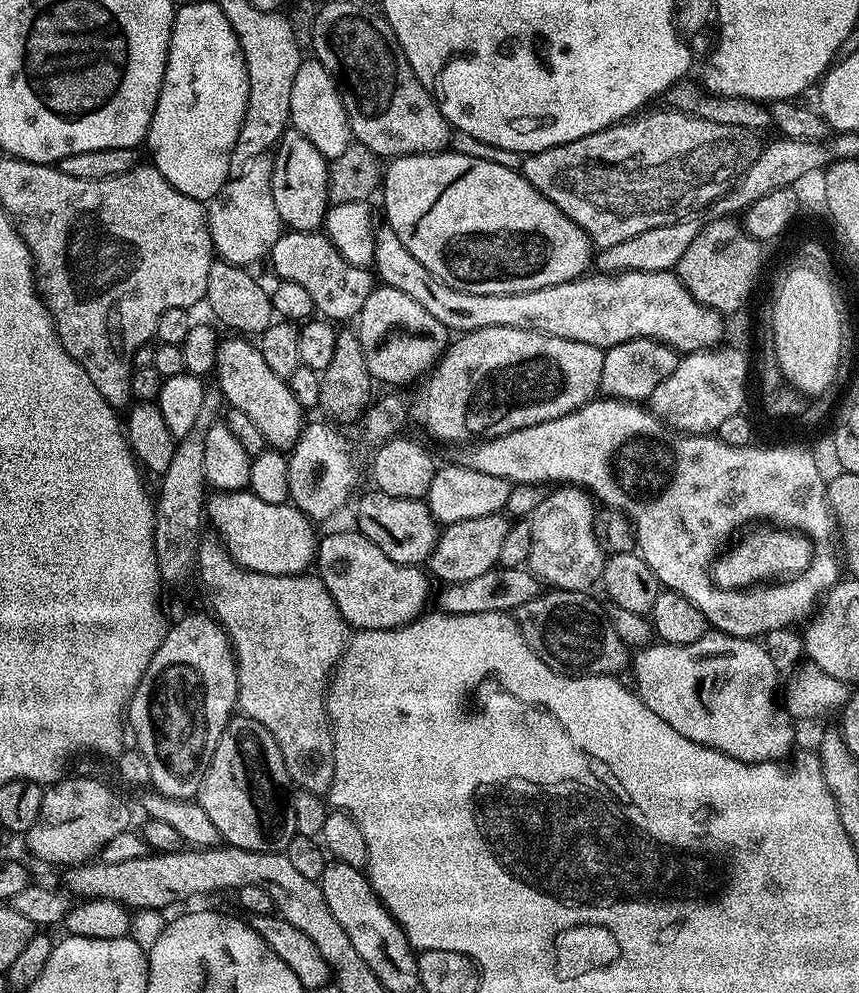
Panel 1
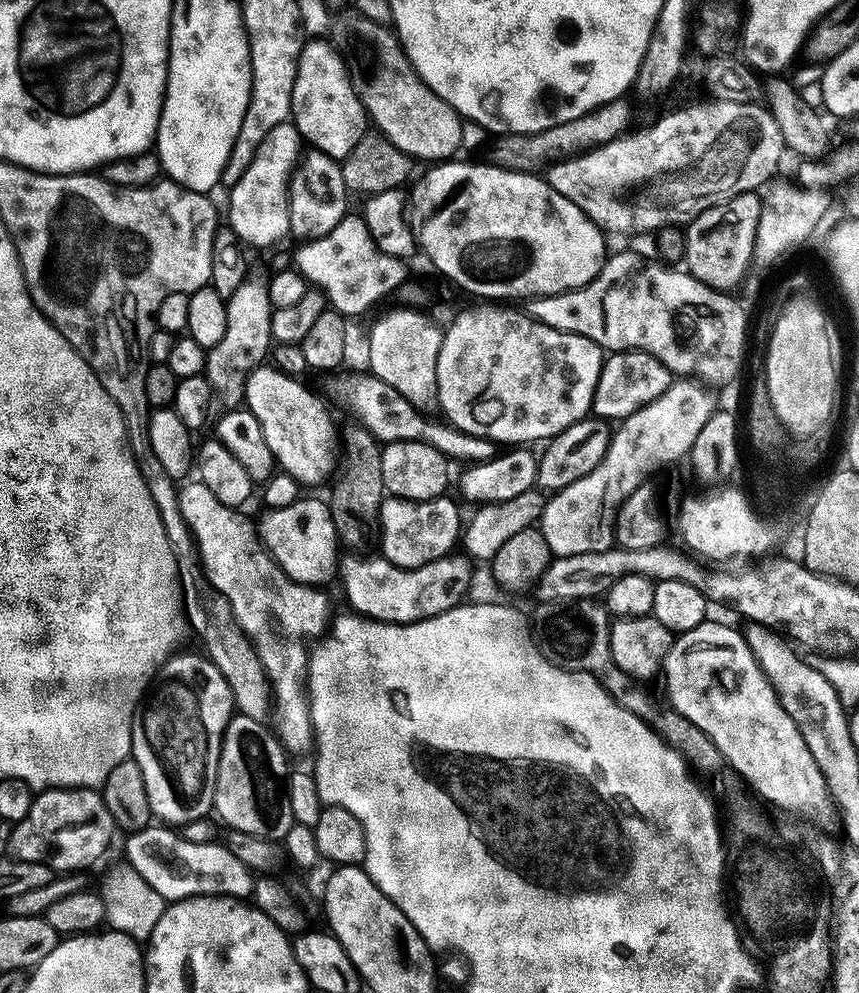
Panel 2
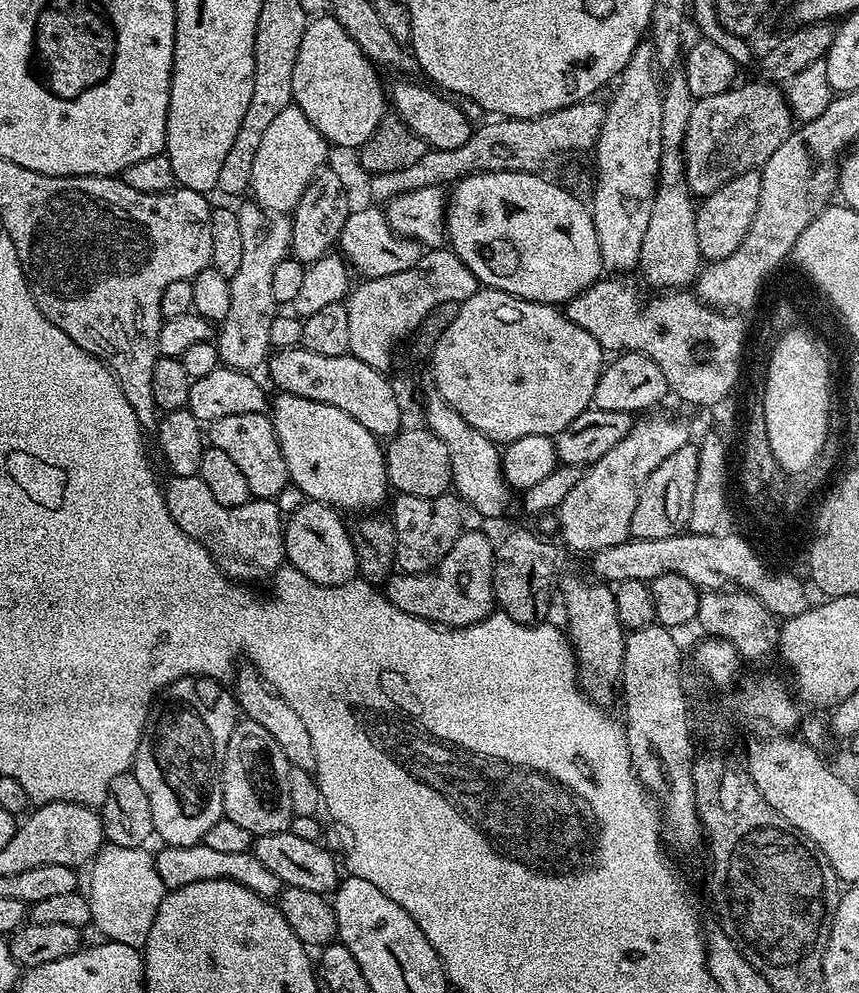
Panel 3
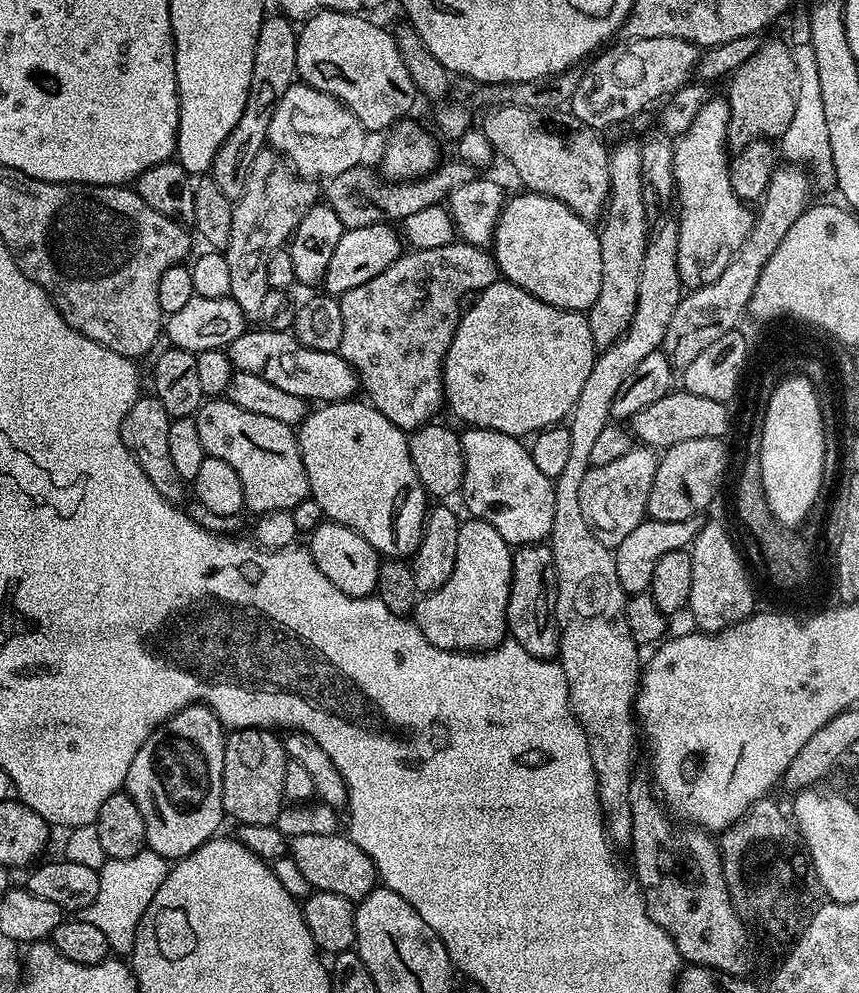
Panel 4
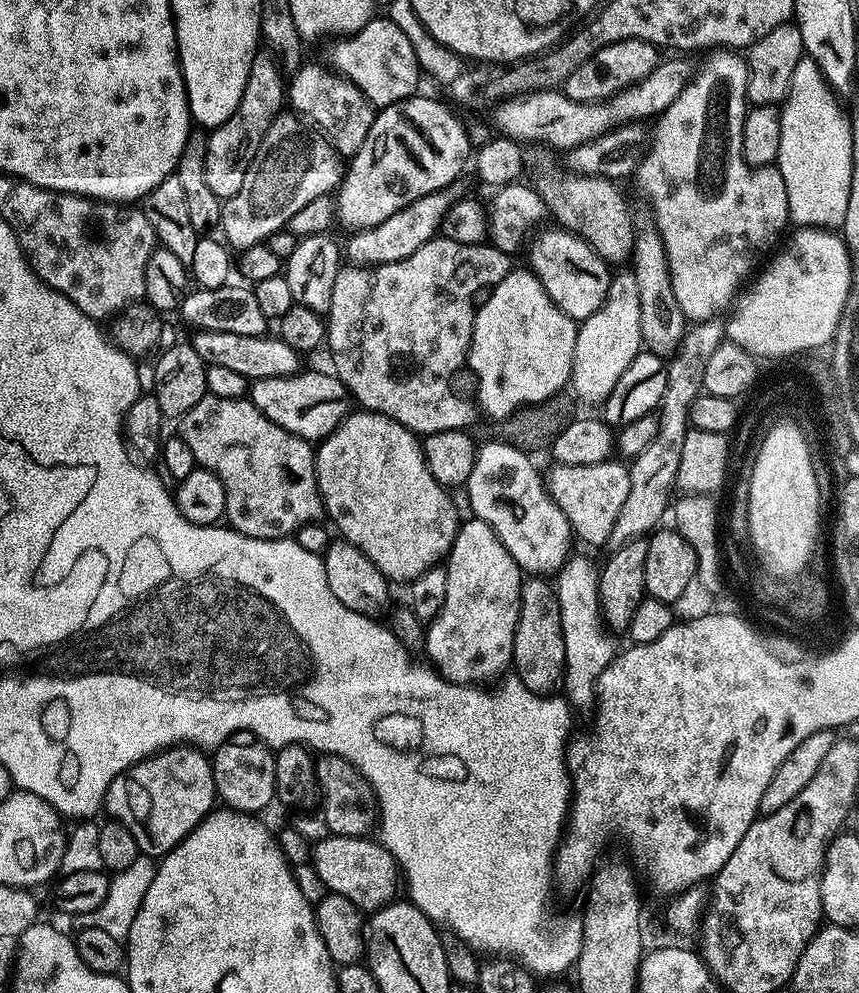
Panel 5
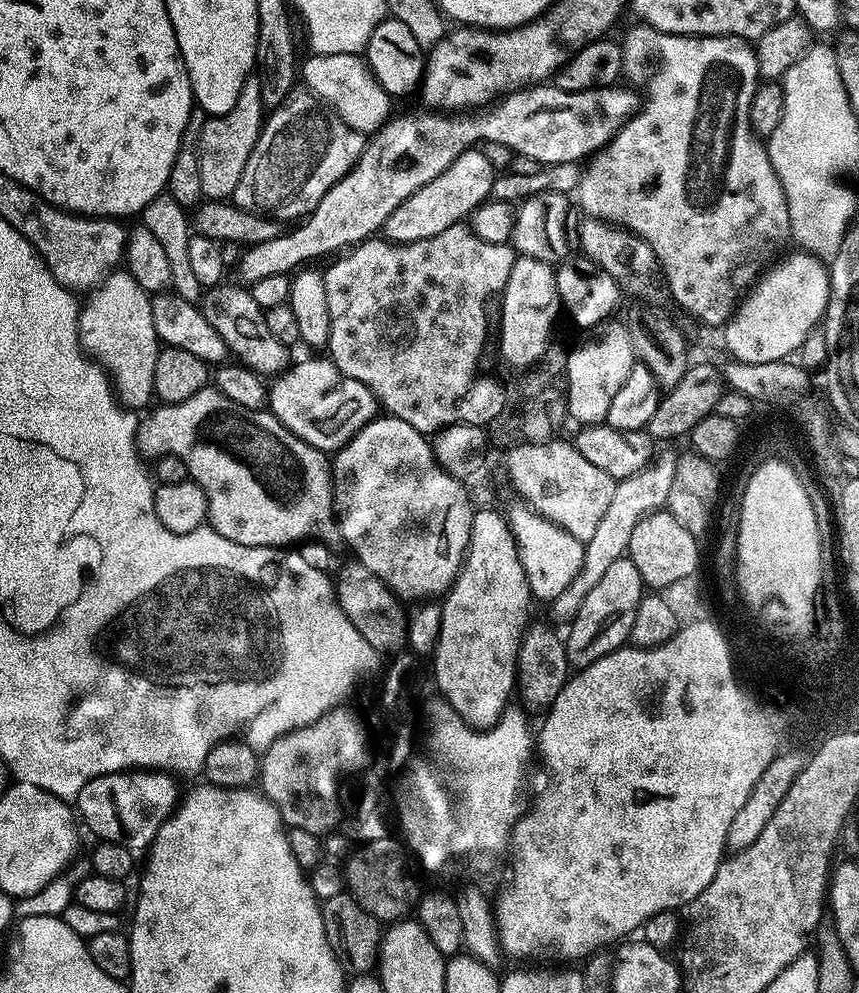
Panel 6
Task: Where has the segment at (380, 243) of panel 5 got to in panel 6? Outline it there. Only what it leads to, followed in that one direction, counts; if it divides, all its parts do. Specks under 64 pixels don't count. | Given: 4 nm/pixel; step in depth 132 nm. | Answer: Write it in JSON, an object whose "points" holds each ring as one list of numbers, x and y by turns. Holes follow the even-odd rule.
{"points":[[473,146,464,149,438,178,430,178,422,190,414,190,390,218,386,218,382,229,383,239,391,240,393,244,409,244,426,238,434,238,434,234,442,234,442,230,450,230,450,226,467,221,472,211,479,204,492,196,492,187,498,171,490,164,488,158]]}

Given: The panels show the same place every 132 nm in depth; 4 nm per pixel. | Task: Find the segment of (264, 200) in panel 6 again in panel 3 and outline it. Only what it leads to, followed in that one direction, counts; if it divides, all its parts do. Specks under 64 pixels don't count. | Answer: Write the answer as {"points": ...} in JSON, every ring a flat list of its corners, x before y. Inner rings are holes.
{"points":[[255,202,238,208,242,226,242,262,238,274,230,277,230,310,218,324,218,347,223,367,251,373,265,363,272,343,272,320,278,315,278,303,271,289,274,268,289,255,292,246,292,222,284,214,266,214]]}

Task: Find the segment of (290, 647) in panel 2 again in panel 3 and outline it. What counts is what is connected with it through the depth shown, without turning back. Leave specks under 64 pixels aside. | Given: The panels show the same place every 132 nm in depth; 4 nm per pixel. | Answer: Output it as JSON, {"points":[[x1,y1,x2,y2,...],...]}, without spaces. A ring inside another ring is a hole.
{"points":[[199,474,194,476,169,475,167,479,168,485,165,483,162,491,164,505,170,510,170,518,186,535,194,538,212,553,212,559,219,564,220,571,225,576,236,582,248,582,244,580,252,580,255,576,268,578,285,563,284,526,286,520,279,506,276,505,275,499,257,500,253,498,242,506,227,508,226,506,218,506,218,502,214,502,214,494,204,491,204,483]]}

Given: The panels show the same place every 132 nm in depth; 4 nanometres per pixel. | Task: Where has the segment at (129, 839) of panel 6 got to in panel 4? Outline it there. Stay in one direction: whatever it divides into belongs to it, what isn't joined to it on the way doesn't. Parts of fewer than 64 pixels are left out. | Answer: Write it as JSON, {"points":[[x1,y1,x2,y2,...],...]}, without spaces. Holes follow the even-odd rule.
{"points":[[190,704,183,708,179,714,167,720,167,722,156,731,150,734,150,738,146,738,146,742,138,750,138,754,134,754,134,762,130,762,128,767,128,776,124,780,124,788,128,796,134,798,134,802,138,806,138,810,142,814,142,822,146,822,146,838,148,839,147,847,153,848,157,852,157,857,163,858,168,862,175,862,190,855,194,850,198,850,198,846,202,846,207,840,213,839,221,831,220,823,226,820,224,803,222,802,222,766,224,765,224,741,226,739,226,729,221,724,218,717,212,713,212,709,207,704]]}

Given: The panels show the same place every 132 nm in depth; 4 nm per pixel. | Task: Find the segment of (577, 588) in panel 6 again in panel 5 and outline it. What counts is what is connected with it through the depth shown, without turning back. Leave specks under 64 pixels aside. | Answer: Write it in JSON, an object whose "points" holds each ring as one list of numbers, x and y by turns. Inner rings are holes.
{"points":[[713,318,710,320,701,320,693,323,685,331,684,336,680,339,679,346,676,347,675,352,672,353,670,359,667,361,668,377,666,378,666,394,662,394,662,398,660,399,656,433,654,434,654,438,650,438,650,446,646,446,646,450,642,450,642,454,638,454,631,461,628,470,630,474,630,494,626,496,626,506,622,506,622,514,618,516,618,522,614,524,611,538,613,545,619,546,628,540,635,540,643,534,651,533,661,523,659,520,663,518,664,511,667,508,669,511,670,500,668,504,668,495,674,492,676,475,678,474,678,458,682,458,682,442,686,442,686,434,690,427,690,421,688,419,689,410,692,408,693,402,696,401,696,397,704,392,706,362,710,362,710,354,714,354,714,350,718,350,718,346,725,343,725,340,726,324,723,319]]}

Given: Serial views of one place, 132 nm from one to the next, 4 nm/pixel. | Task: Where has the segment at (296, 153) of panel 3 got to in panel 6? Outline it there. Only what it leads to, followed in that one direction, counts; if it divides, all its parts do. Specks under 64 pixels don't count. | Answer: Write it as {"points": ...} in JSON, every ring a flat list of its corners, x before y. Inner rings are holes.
{"points":[[326,54,325,56,309,55,309,60,302,64,302,84,321,104,327,106,336,116,346,122,355,132,371,134,393,115,393,97,374,78,363,55]]}

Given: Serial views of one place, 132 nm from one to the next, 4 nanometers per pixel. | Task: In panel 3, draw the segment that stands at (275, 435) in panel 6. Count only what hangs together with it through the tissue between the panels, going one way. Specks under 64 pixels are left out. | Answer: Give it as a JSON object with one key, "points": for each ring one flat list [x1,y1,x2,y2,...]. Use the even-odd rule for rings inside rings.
{"points":[[264,412,254,414,230,414,230,418,218,418,206,428,206,440,211,447,222,450,242,470,257,500,271,500,288,487,290,477,286,458,280,449,271,419]]}

